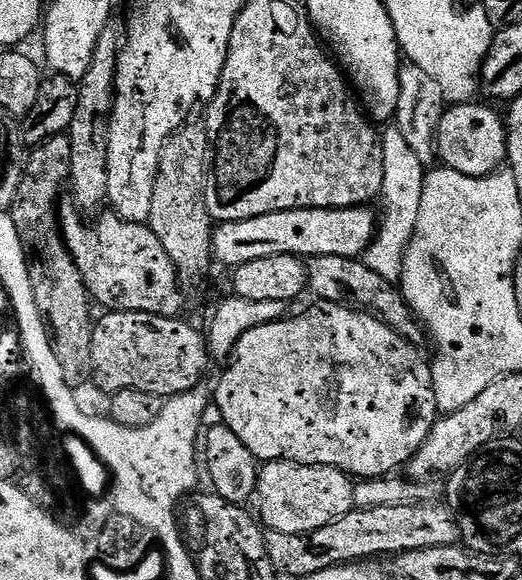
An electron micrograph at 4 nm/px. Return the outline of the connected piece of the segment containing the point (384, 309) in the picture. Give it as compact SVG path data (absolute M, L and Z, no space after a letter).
M316 256L308 264L308 288L312 293L315 292L319 301L328 304L344 304L348 308L365 310L372 316L386 323L390 328L399 332L406 340L411 342L421 341L424 336L424 328L413 310L408 306L408 302L402 296L401 291L391 281L380 278L376 270L372 270L361 259L352 256Z

